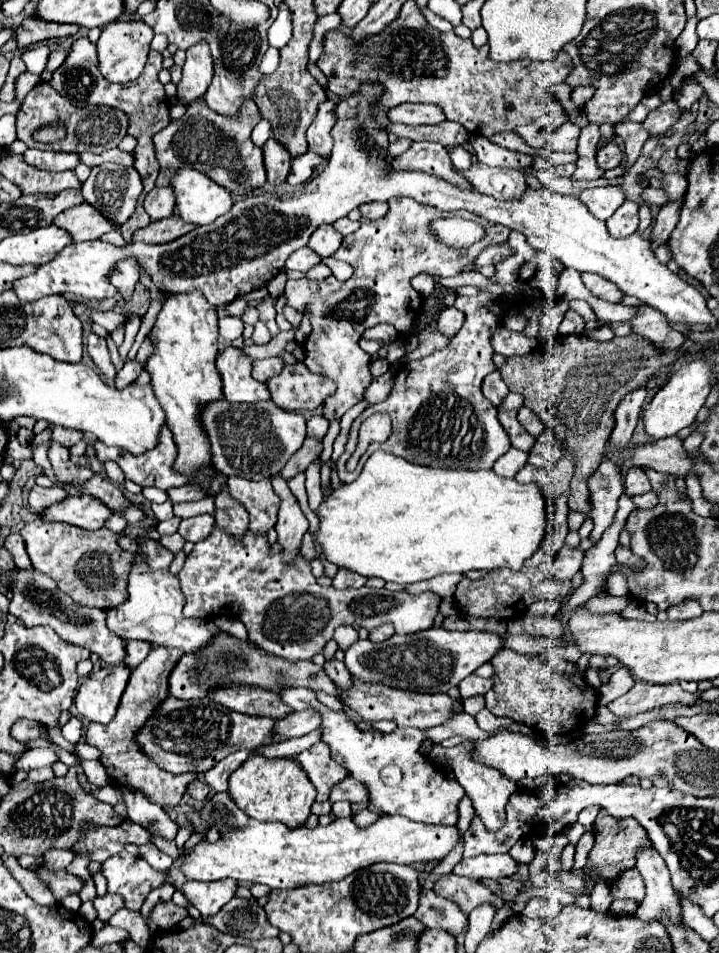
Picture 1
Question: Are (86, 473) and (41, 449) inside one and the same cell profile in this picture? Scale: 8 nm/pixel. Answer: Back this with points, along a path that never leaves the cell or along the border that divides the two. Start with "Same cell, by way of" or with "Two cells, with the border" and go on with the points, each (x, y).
Two cells, with the border (51, 441), (51, 447), (49, 447), (48, 456), (49, 461), (52, 463), (52, 468), (56, 480), (59, 482), (59, 485)

